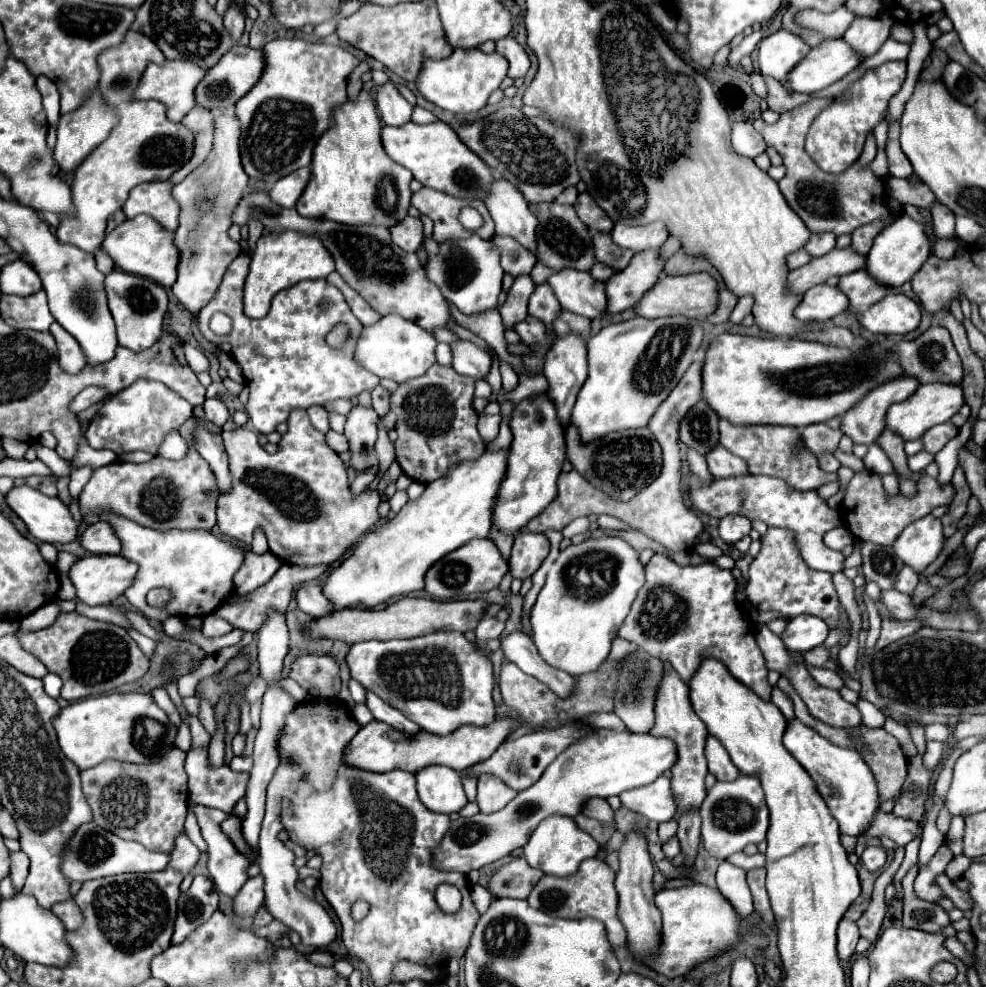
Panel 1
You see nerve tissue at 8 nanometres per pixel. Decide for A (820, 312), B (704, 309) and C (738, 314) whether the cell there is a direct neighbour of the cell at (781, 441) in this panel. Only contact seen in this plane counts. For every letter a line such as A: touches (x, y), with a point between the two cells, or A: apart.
A: apart
B: apart
C: apart

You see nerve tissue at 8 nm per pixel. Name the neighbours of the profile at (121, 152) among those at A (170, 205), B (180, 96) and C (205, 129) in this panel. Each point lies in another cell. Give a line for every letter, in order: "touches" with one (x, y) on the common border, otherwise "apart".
A: touches (139, 184)
B: touches (163, 104)
C: touches (194, 148)

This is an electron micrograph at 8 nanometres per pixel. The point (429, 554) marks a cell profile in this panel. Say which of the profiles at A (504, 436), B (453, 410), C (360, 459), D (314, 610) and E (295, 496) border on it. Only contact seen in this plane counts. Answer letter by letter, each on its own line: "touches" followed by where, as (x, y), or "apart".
A: touches (497, 449)
B: touches (454, 464)
C: apart
D: touches (327, 599)
E: touches (356, 543)

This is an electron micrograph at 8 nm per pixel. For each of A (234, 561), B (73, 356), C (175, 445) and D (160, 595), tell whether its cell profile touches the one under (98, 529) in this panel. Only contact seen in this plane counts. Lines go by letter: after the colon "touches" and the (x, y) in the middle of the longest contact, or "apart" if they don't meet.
A: touches (113, 532)
B: apart
C: apart
D: apart

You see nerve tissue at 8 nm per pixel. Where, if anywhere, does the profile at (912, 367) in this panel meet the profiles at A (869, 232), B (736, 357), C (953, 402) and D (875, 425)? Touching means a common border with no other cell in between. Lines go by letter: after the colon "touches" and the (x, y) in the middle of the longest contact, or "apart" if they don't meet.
A: apart
B: touches (897, 359)
C: touches (941, 381)
D: touches (913, 376)

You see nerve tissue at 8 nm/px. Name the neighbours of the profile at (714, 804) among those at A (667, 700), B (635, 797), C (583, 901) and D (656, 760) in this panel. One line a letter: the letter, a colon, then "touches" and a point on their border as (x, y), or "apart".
A: touches (703, 799)
B: apart
C: apart
D: apart

